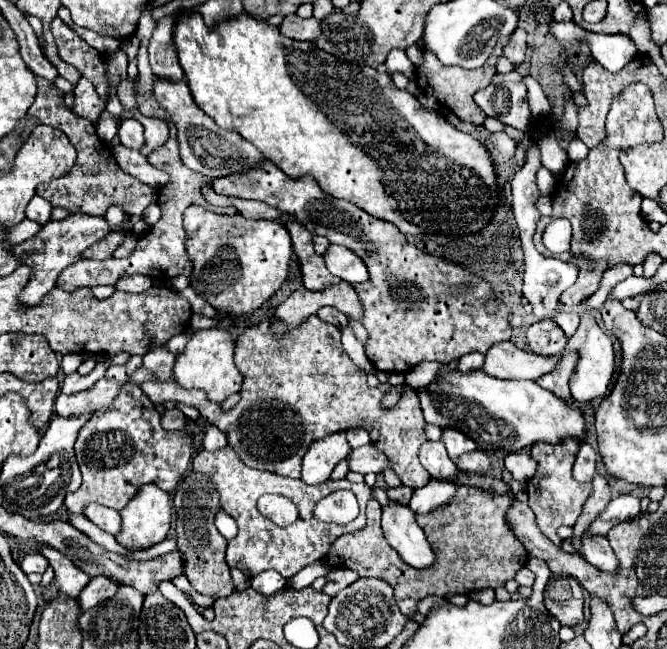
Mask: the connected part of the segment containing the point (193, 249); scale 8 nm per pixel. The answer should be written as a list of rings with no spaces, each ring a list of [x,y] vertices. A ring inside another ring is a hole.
[[[203,206],[185,210],[187,254],[193,264],[189,276],[193,290],[217,312],[245,316],[267,302],[285,282],[293,246],[287,228],[277,220],[245,220],[241,214],[221,216]]]

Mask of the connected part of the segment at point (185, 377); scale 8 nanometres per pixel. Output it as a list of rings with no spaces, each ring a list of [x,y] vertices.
[[[209,328],[209,330],[197,330],[191,340],[187,342],[185,350],[177,356],[177,362],[173,366],[173,380],[181,388],[197,388],[207,392],[207,400],[221,404],[225,398],[241,390],[241,374],[233,362],[233,338],[227,330]]]

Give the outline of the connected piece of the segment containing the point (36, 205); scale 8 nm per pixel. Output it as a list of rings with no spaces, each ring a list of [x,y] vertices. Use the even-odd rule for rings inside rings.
[[[33,196],[31,202],[27,204],[27,218],[33,220],[33,222],[47,224],[49,222],[49,214],[51,214],[51,208],[49,208],[47,200],[41,198],[41,196]]]

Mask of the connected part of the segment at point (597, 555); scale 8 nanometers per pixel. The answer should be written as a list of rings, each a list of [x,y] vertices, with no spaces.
[[[583,534],[583,550],[581,550],[583,558],[593,564],[595,568],[603,570],[603,572],[617,572],[619,564],[617,564],[617,556],[613,554],[609,540],[605,536],[595,536],[595,534]]]

